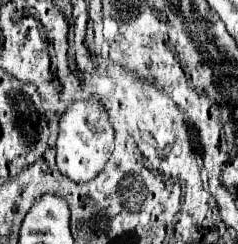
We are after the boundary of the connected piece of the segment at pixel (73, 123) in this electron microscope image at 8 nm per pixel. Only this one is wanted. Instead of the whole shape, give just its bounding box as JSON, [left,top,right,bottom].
[57,100,115,182]

